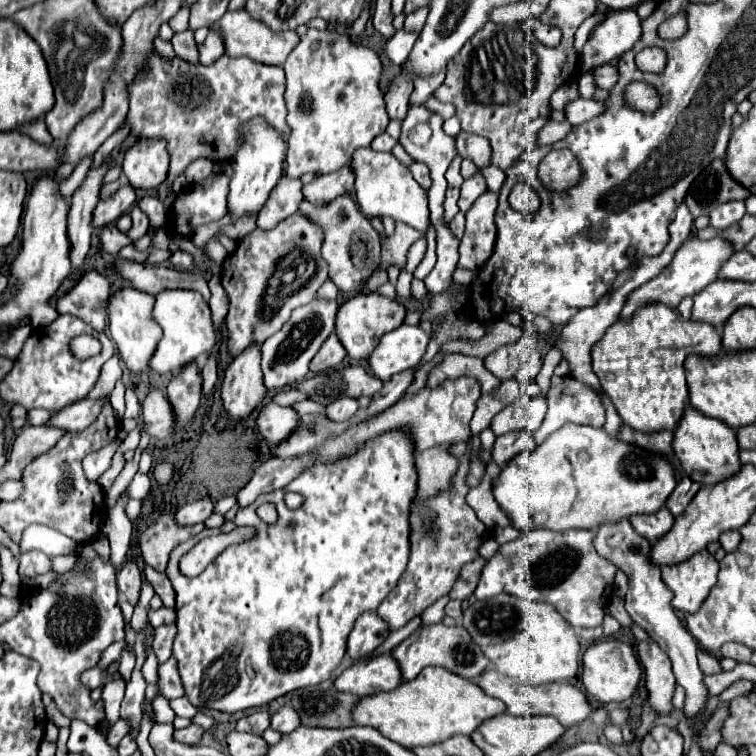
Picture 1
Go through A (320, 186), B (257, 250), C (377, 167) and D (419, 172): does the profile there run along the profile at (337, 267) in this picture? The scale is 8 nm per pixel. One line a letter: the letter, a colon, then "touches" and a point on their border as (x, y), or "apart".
A: touches (326, 204)
B: touches (323, 239)
C: touches (359, 207)
D: apart

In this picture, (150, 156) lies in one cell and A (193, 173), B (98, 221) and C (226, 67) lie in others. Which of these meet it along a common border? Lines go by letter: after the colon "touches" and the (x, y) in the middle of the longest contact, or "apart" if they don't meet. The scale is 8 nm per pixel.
A: apart
B: touches (129, 184)
C: touches (166, 149)

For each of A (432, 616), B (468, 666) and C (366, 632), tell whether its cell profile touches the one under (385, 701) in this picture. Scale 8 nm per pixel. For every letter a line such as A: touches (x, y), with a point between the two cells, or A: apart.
A: apart
B: touches (446, 669)
C: apart

